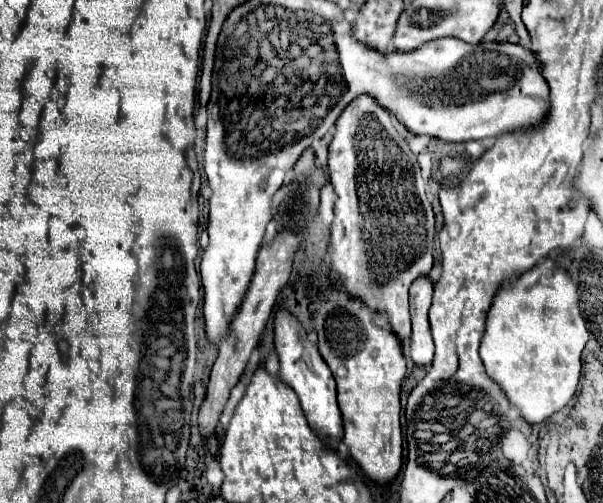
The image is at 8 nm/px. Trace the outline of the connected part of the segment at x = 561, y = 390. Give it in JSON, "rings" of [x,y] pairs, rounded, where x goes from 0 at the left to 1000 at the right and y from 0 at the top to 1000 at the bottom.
{"rings":[[[907,511],[897,527],[828,567],[808,622],[808,650],[794,698],[811,750],[831,765],[847,805],[864,817],[864,829],[877,841],[897,841],[920,817],[934,813],[954,785],[964,746],[964,706],[957,702],[967,698],[970,682],[973,650],[960,618],[957,567],[937,535],[924,531],[920,519]]]}

